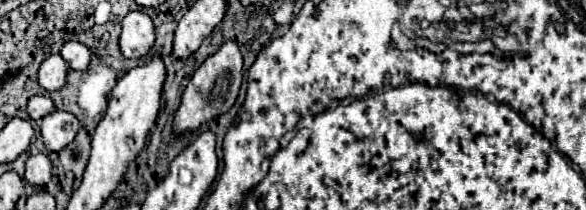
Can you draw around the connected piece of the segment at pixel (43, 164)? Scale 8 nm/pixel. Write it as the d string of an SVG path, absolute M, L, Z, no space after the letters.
M31 154L23 178L31 186L45 186L51 180L51 160L45 154Z

